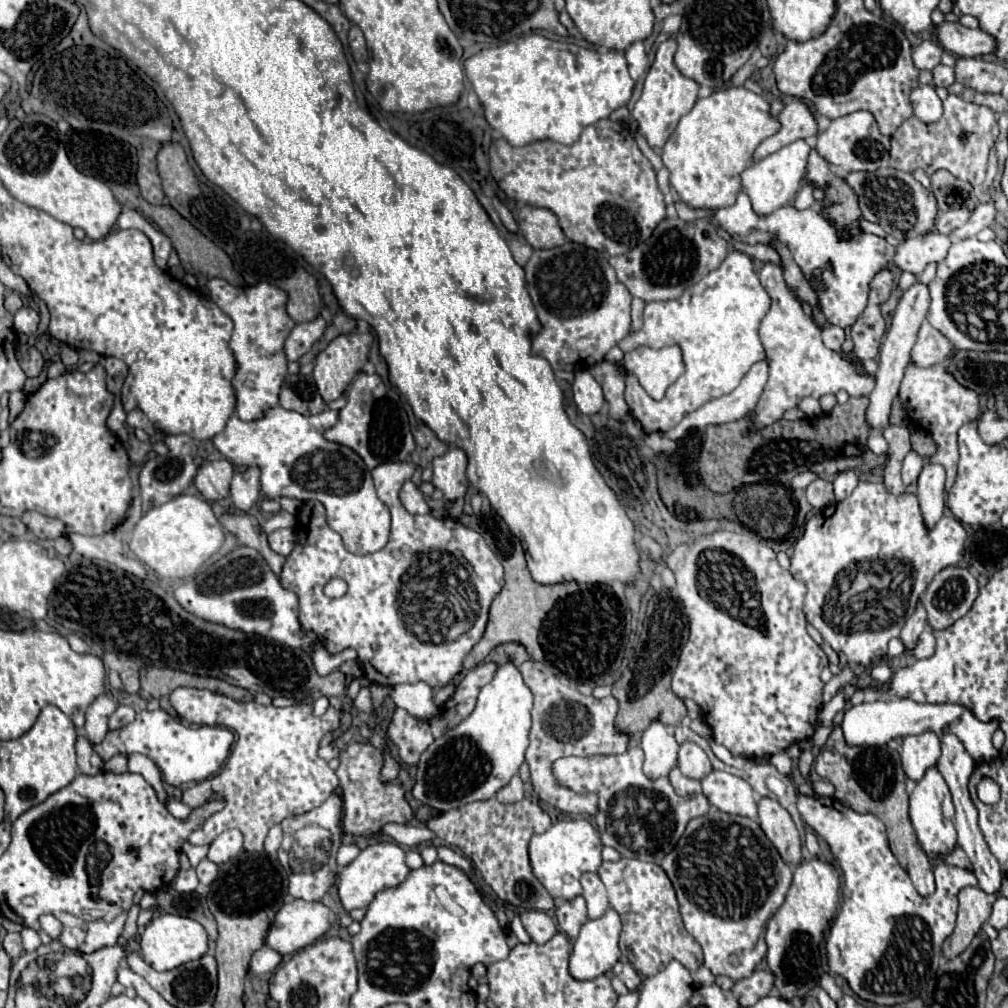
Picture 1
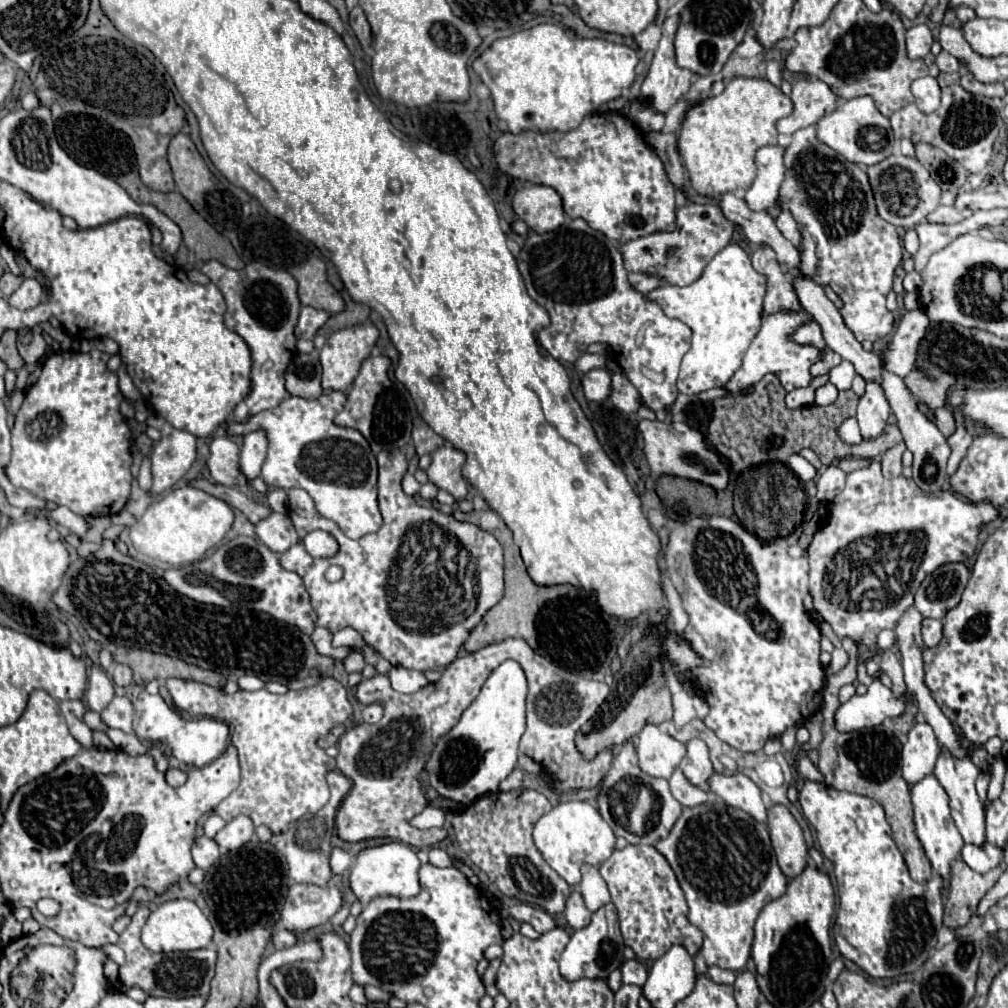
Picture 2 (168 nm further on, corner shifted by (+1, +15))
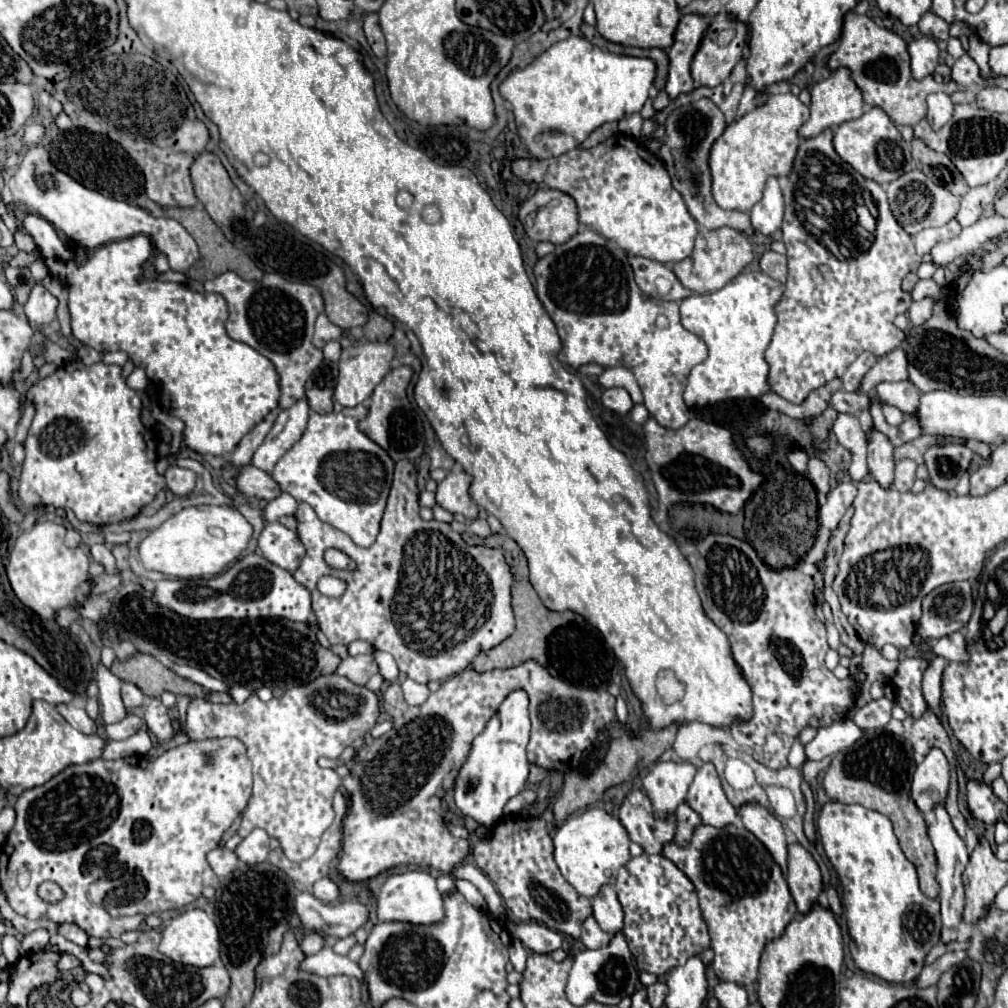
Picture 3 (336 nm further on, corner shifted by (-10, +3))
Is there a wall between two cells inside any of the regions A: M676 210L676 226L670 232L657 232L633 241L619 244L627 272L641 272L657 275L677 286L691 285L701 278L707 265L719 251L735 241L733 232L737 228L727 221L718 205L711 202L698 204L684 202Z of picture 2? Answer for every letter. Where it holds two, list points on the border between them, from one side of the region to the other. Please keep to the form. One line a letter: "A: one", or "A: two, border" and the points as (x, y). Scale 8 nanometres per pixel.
A: one

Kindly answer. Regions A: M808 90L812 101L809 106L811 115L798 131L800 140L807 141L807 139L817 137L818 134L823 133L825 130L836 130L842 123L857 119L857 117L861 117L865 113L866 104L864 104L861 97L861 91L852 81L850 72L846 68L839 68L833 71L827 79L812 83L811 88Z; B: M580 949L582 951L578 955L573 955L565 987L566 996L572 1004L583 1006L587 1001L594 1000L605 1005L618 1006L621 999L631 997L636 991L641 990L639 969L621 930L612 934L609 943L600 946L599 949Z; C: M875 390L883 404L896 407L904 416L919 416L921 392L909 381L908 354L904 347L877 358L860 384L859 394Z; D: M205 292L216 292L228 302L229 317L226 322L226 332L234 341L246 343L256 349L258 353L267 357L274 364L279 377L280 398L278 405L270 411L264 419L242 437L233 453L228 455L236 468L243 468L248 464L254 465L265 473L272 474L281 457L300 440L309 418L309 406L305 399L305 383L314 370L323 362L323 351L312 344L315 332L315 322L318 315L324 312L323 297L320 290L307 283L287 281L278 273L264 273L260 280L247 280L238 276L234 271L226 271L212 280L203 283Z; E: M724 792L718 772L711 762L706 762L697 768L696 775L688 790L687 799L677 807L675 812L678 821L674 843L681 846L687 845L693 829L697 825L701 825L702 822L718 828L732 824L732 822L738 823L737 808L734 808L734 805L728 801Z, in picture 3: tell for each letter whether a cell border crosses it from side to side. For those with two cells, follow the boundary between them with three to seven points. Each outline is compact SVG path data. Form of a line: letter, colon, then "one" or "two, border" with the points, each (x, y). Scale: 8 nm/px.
A: one
B: one
C: two, border (908, 380), (882, 380), (875, 389)
D: two, border (304, 398), (284, 408), (277, 415), (263, 441), (255, 449), (251, 463)
E: two, border (685, 802), (697, 812), (703, 821)

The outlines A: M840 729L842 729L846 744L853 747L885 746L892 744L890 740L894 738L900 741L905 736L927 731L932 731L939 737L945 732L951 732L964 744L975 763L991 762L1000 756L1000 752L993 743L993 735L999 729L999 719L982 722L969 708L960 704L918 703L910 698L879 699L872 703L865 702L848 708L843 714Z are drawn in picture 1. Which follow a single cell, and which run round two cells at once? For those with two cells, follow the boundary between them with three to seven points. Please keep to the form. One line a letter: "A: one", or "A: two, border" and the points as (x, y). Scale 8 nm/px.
A: one

